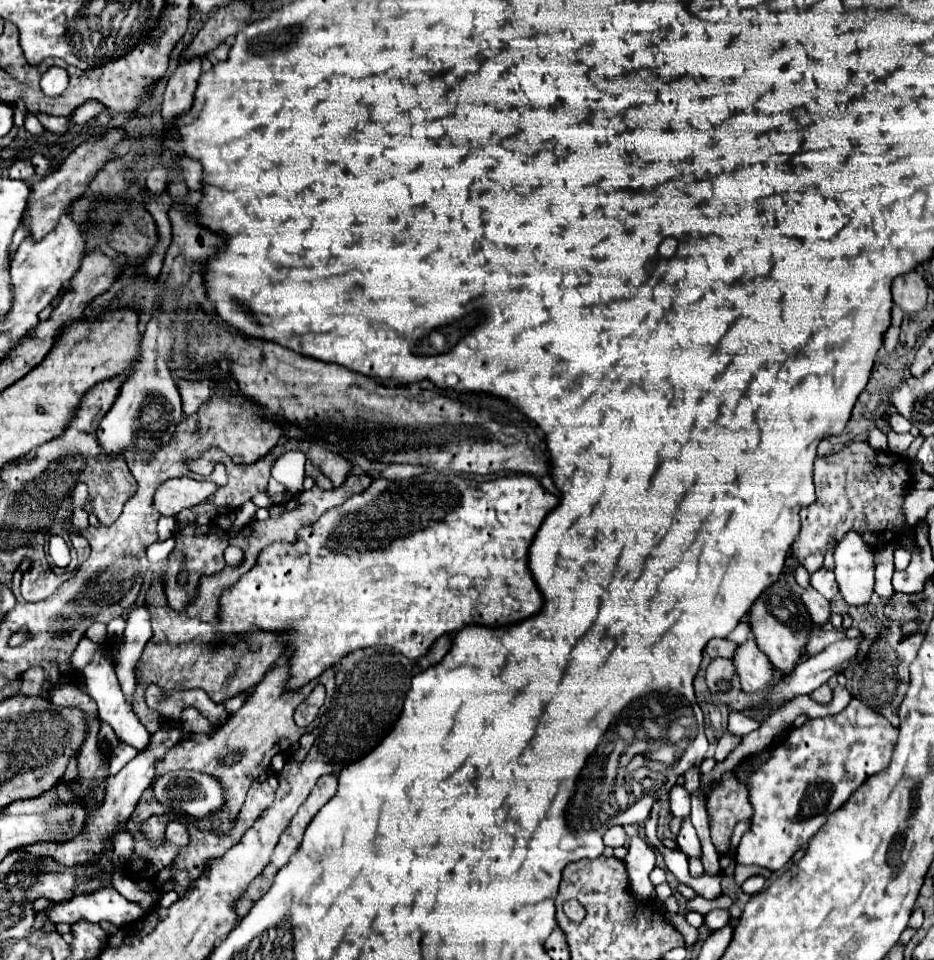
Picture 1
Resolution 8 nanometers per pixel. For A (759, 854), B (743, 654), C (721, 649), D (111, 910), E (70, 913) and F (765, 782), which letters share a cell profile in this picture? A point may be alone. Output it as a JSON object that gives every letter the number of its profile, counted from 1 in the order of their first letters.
{"A":1,"B":2,"C":3,"D":4,"E":4,"F":1}

